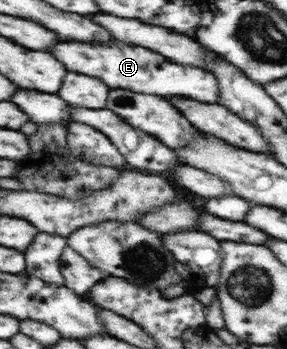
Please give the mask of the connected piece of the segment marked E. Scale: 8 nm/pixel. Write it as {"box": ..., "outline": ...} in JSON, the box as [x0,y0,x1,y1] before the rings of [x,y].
{"box":[55,42,219,102],"outline":[[[63,42],[55,46],[55,56],[71,68],[71,72],[83,72],[89,76],[99,76],[101,80],[107,80],[111,88],[131,88],[133,92],[155,92],[161,96],[169,94],[183,94],[191,96],[195,100],[203,102],[217,102],[219,88],[217,77],[209,74],[209,71],[193,66],[181,66],[169,62],[165,56],[157,56],[157,52],[149,48],[129,46],[123,42],[115,42],[111,46],[95,46],[85,42]]]}

